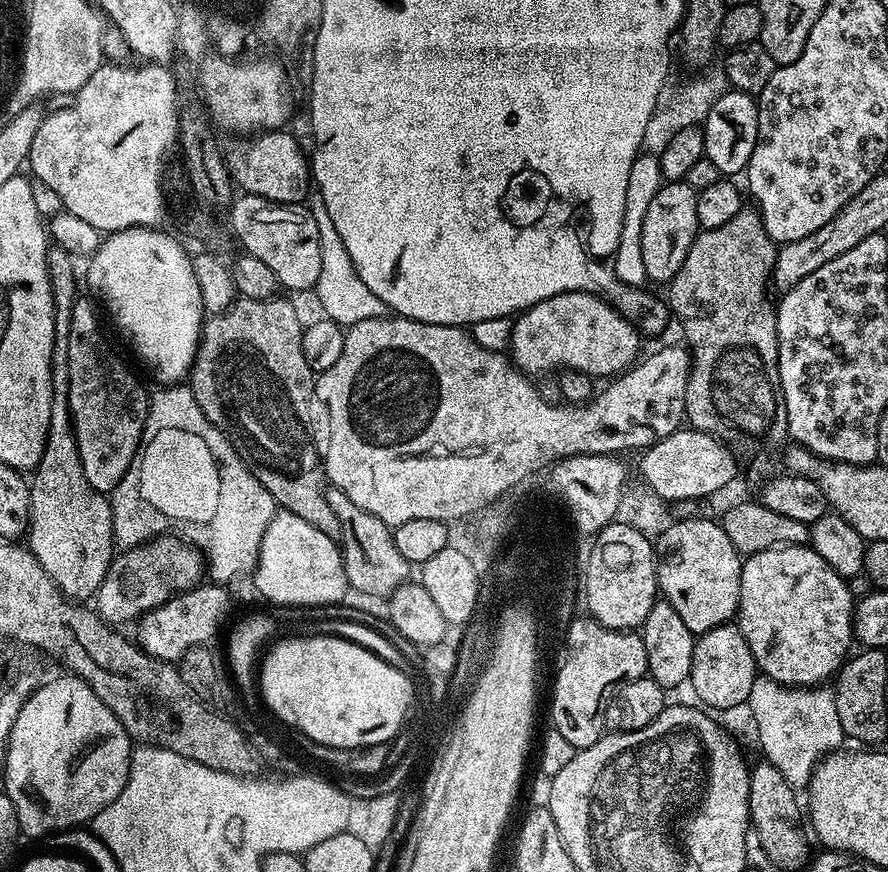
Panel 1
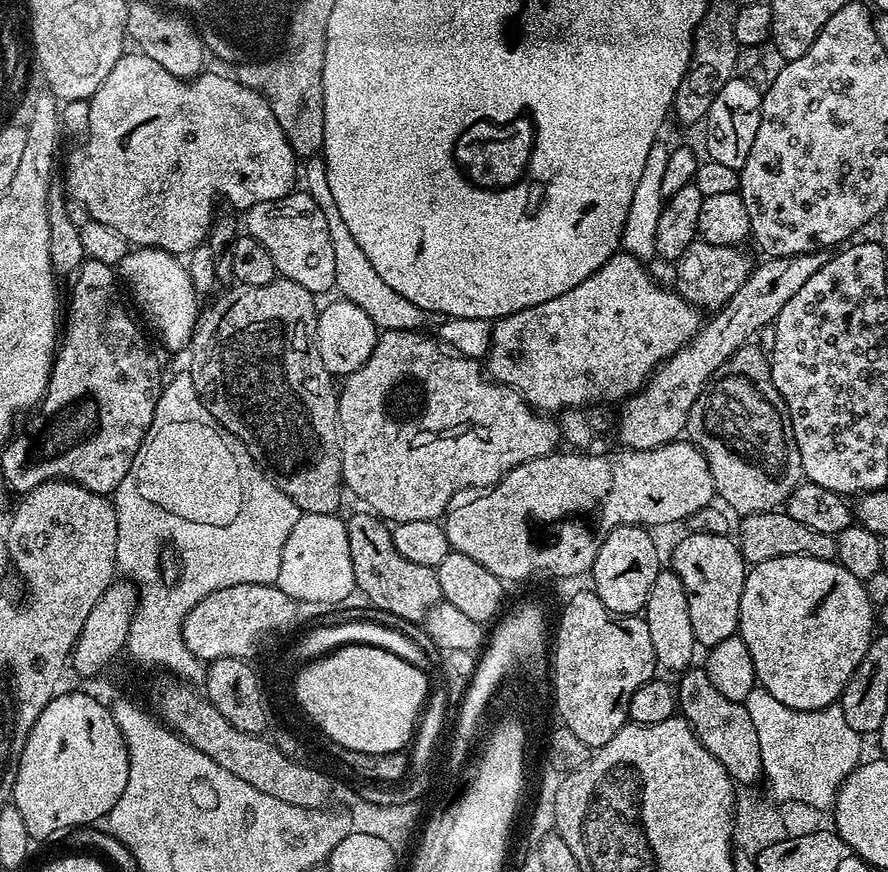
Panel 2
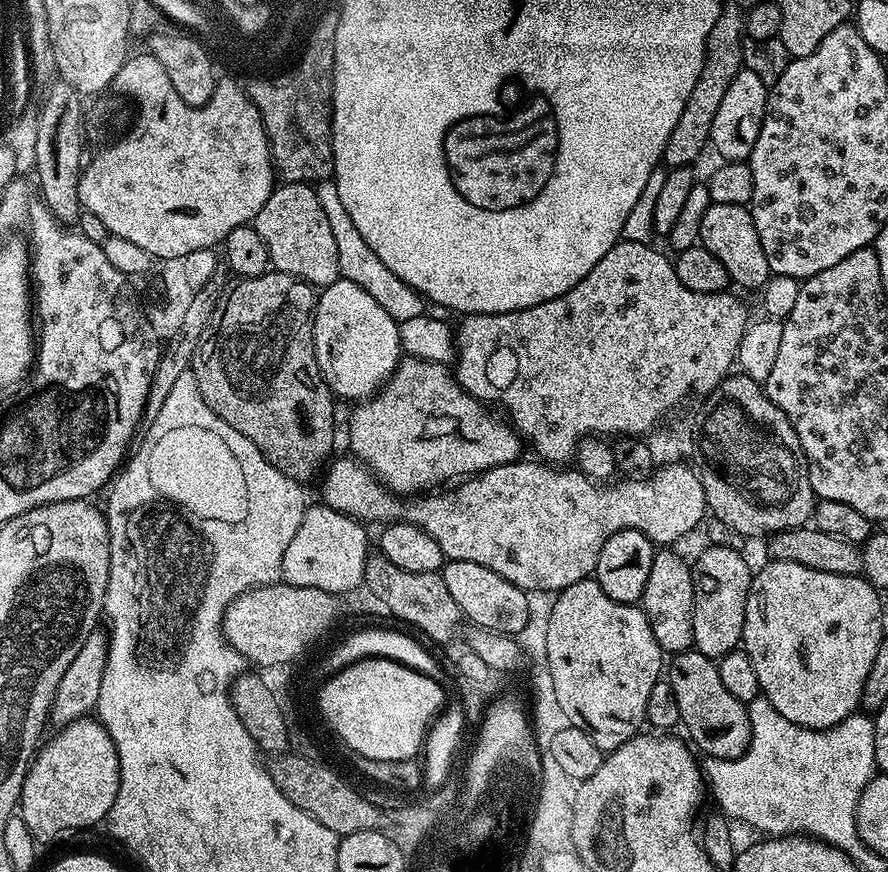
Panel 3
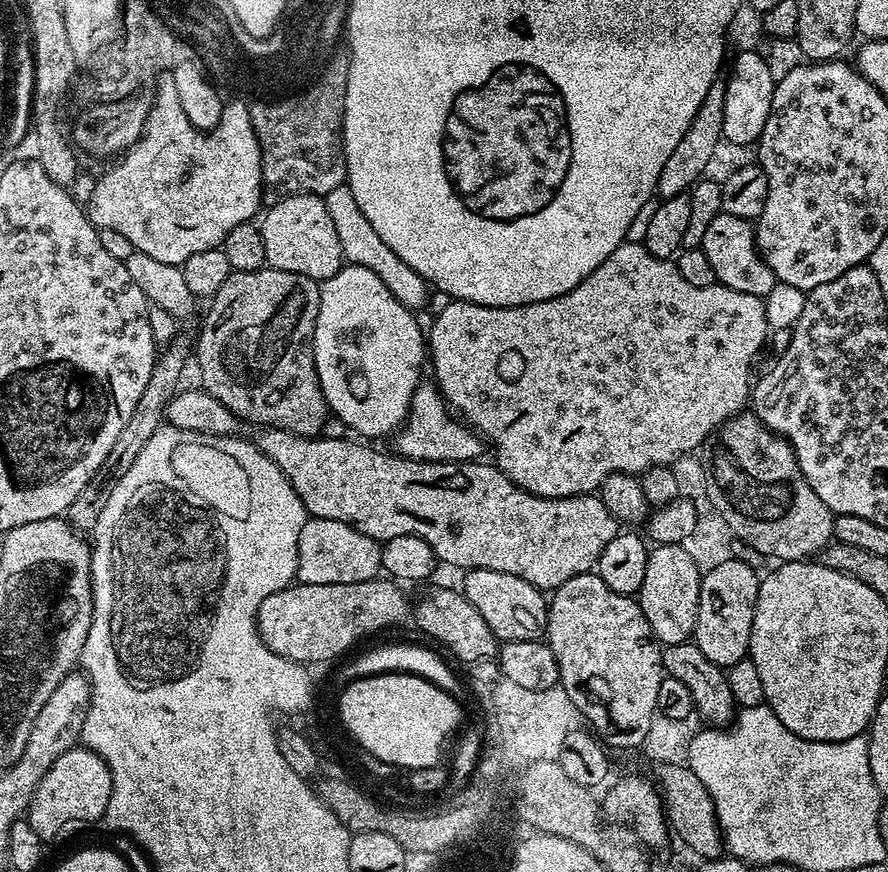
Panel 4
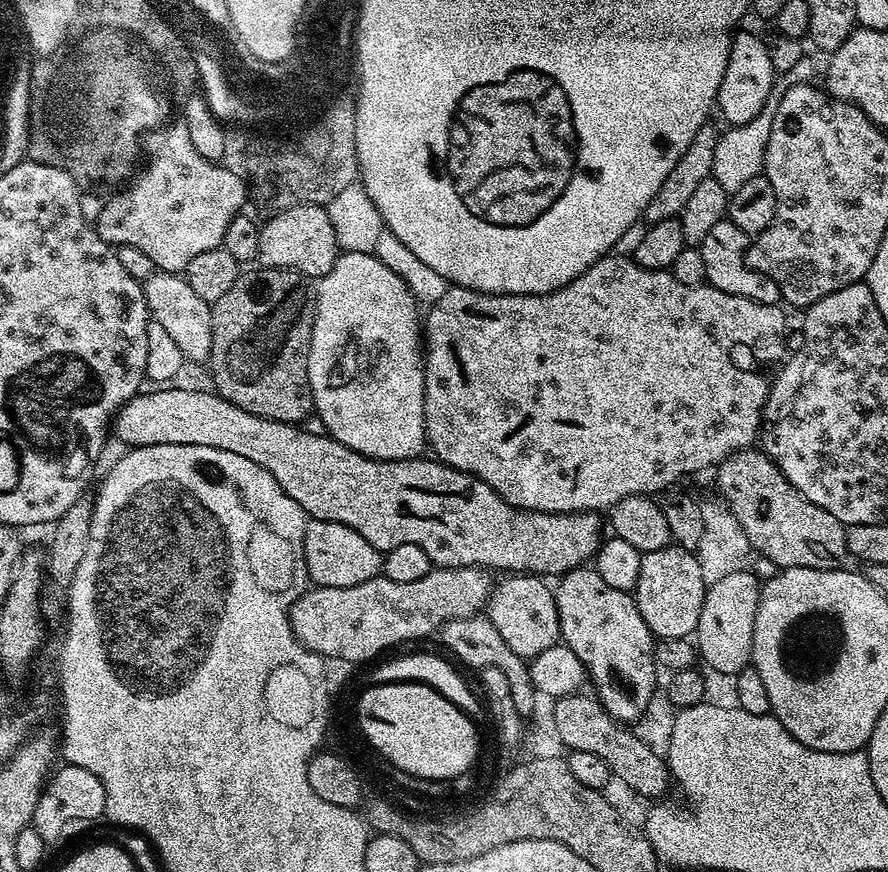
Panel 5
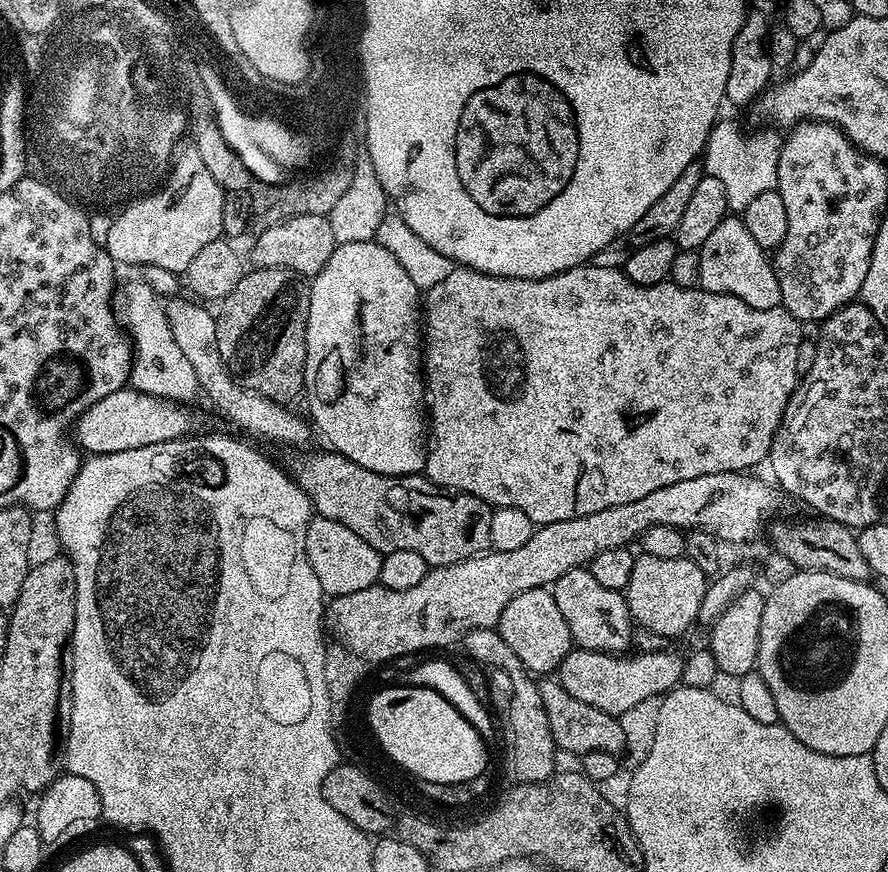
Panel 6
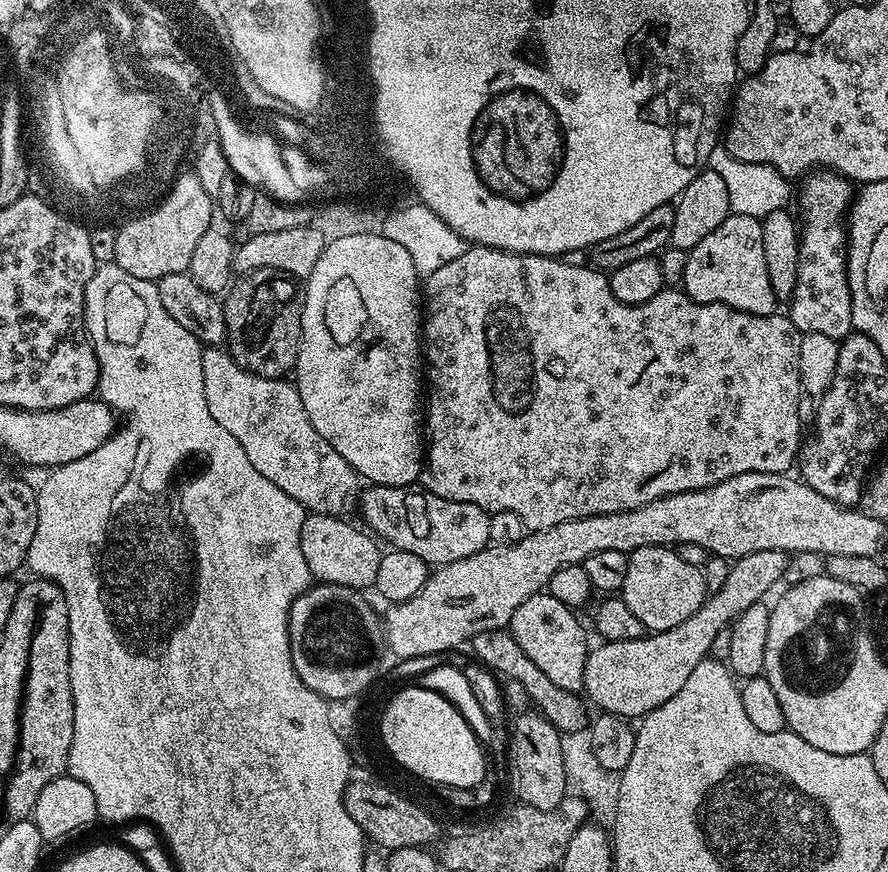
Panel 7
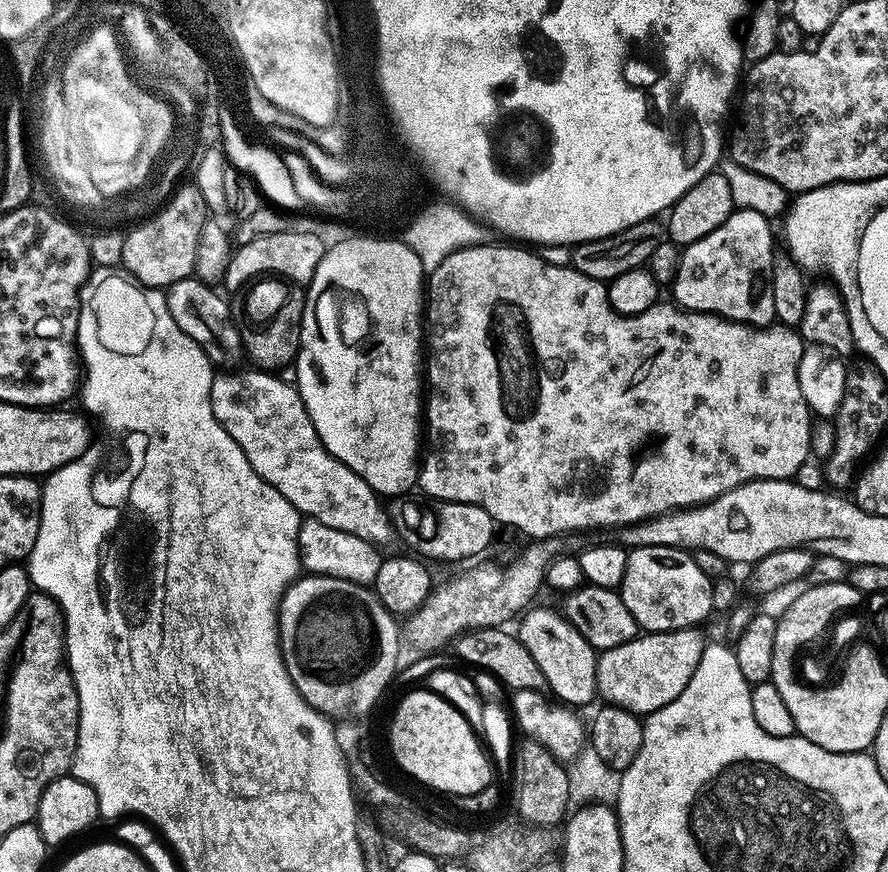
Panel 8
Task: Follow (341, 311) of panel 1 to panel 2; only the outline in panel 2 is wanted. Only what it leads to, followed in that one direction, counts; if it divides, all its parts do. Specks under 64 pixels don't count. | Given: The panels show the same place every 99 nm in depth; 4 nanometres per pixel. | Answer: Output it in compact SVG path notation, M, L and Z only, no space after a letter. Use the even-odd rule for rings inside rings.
M315 154L307 157L302 164L302 184L308 195L318 202L322 214L326 214L326 226L330 226L330 242L334 242L334 258L336 259L336 286L335 291L341 297L366 310L368 317L376 324L377 329L386 332L414 332L423 325L426 314L414 302L406 302L402 294L396 290L390 290L382 278L370 266L370 258L362 254L362 246L354 242L350 230L346 230L346 222L342 222L342 214L338 214L338 206L334 206L334 194L330 194L330 182L326 182L326 166L324 157Z

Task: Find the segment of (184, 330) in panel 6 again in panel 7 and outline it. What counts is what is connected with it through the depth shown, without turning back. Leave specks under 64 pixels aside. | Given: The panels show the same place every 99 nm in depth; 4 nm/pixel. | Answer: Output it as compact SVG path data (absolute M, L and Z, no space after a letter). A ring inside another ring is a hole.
M208 346L202 354L202 390L206 390L206 406L214 414L214 422L238 438L262 478L270 478L278 490L286 490L309 513L344 518L347 512L357 511L361 477L314 430L295 383L262 378L238 366L223 347Z

